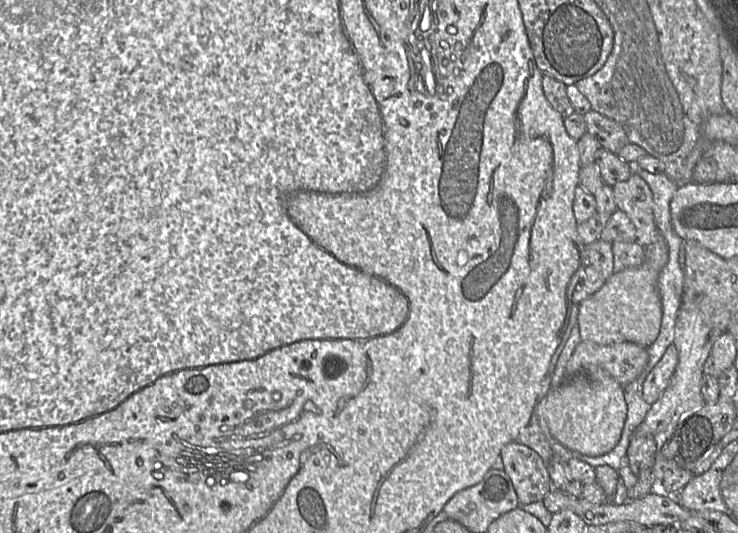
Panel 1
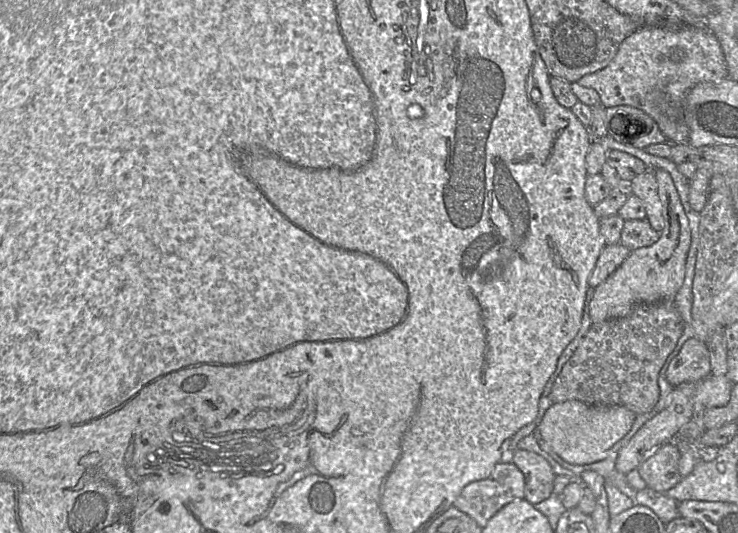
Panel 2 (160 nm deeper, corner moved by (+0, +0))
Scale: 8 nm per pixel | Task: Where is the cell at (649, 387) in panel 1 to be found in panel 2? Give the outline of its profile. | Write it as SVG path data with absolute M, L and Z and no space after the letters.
M693 337L682 346L671 361L666 379L672 387L687 382L699 382L711 375L710 356L705 342Z

